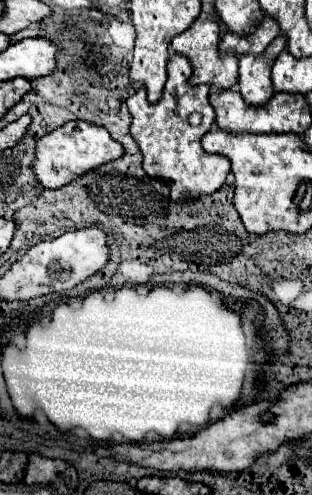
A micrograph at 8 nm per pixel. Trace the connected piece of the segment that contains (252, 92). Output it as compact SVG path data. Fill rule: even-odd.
M276 37L268 49L260 55L242 55L240 57L240 95L248 105L260 107L264 105L272 95L272 81L270 81L270 67L274 65L274 59L280 51L286 47L286 37Z

